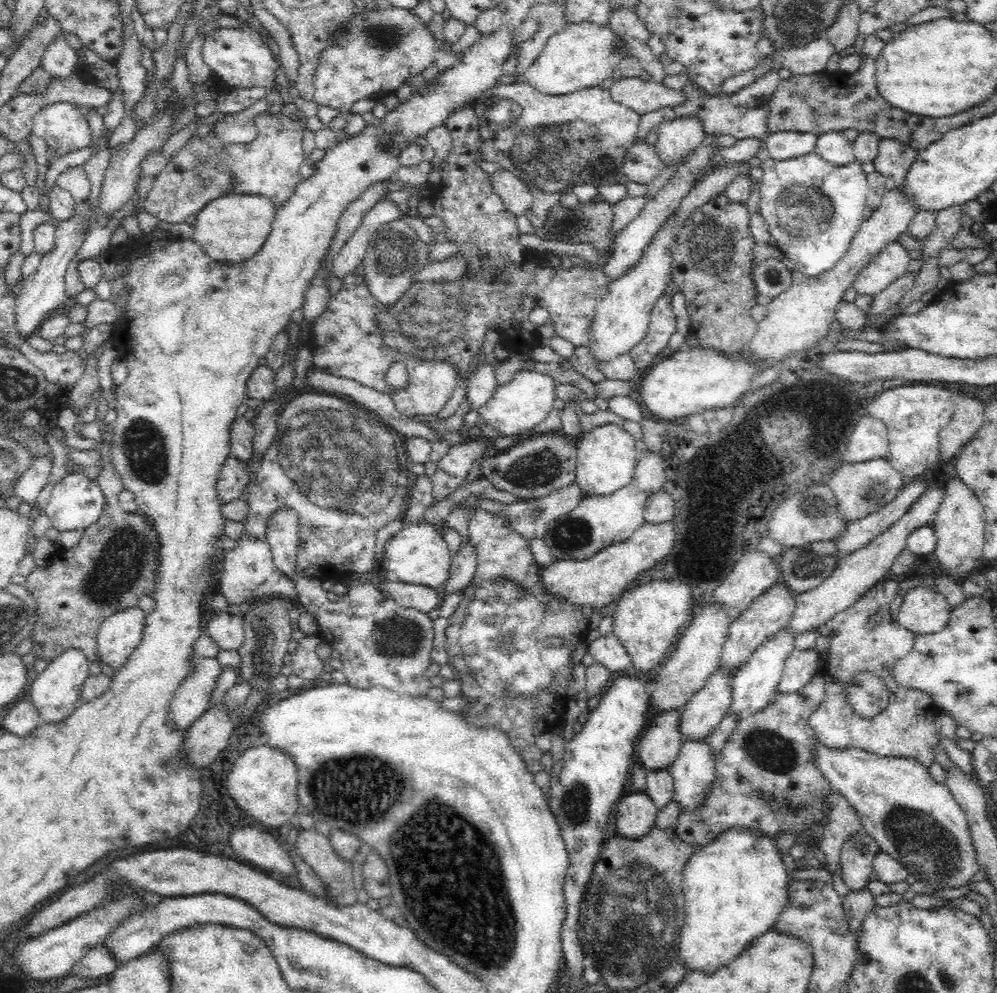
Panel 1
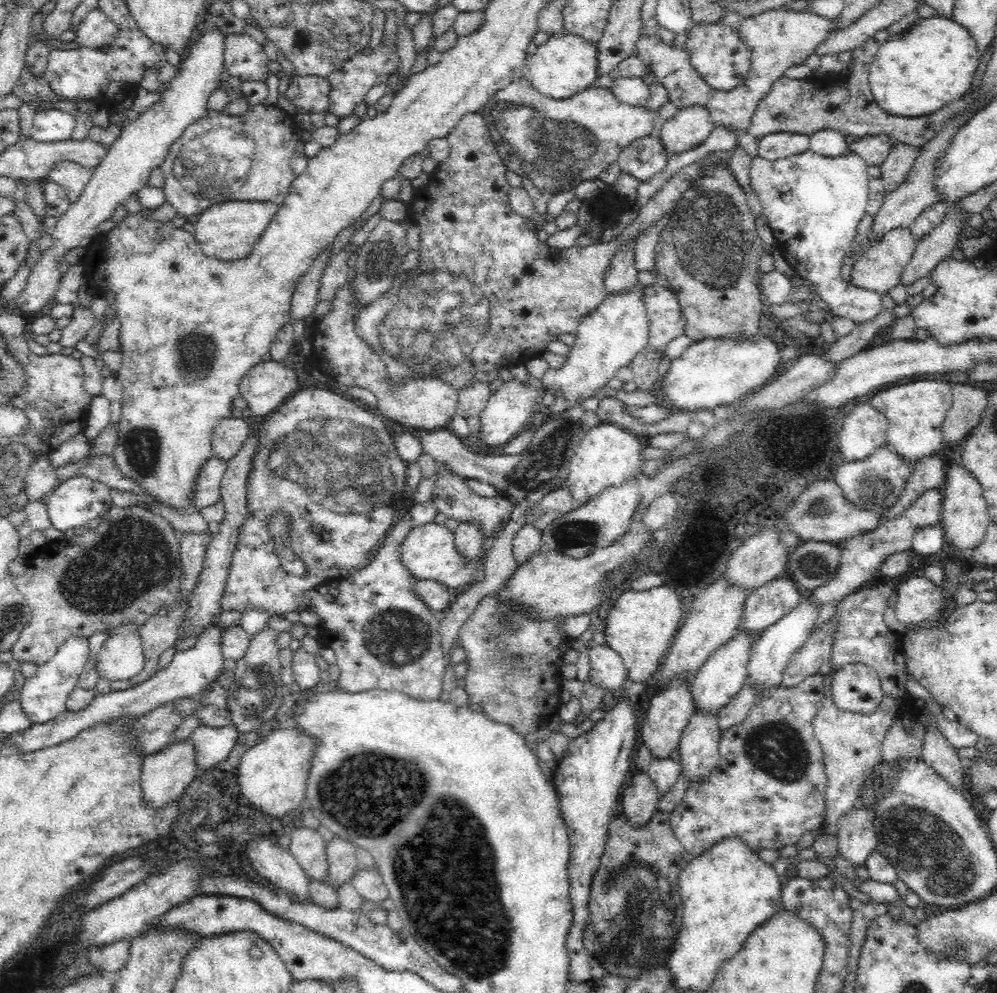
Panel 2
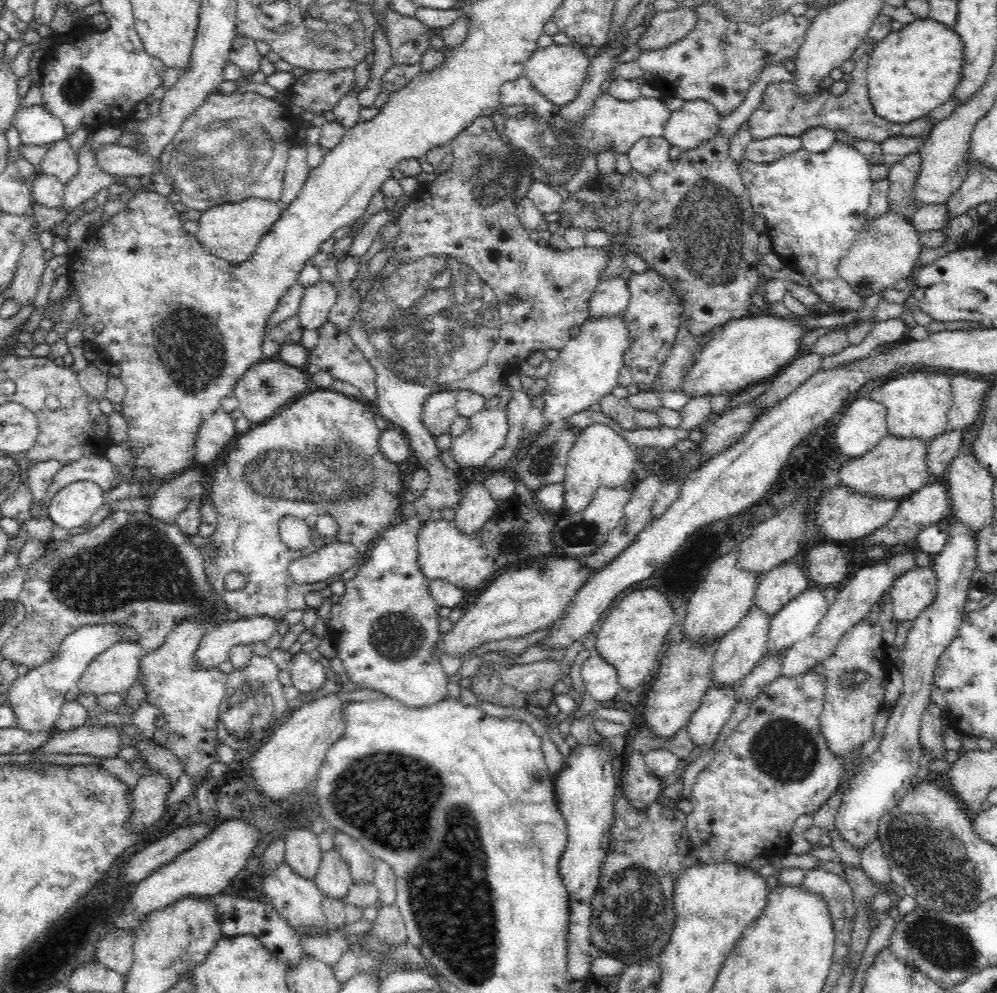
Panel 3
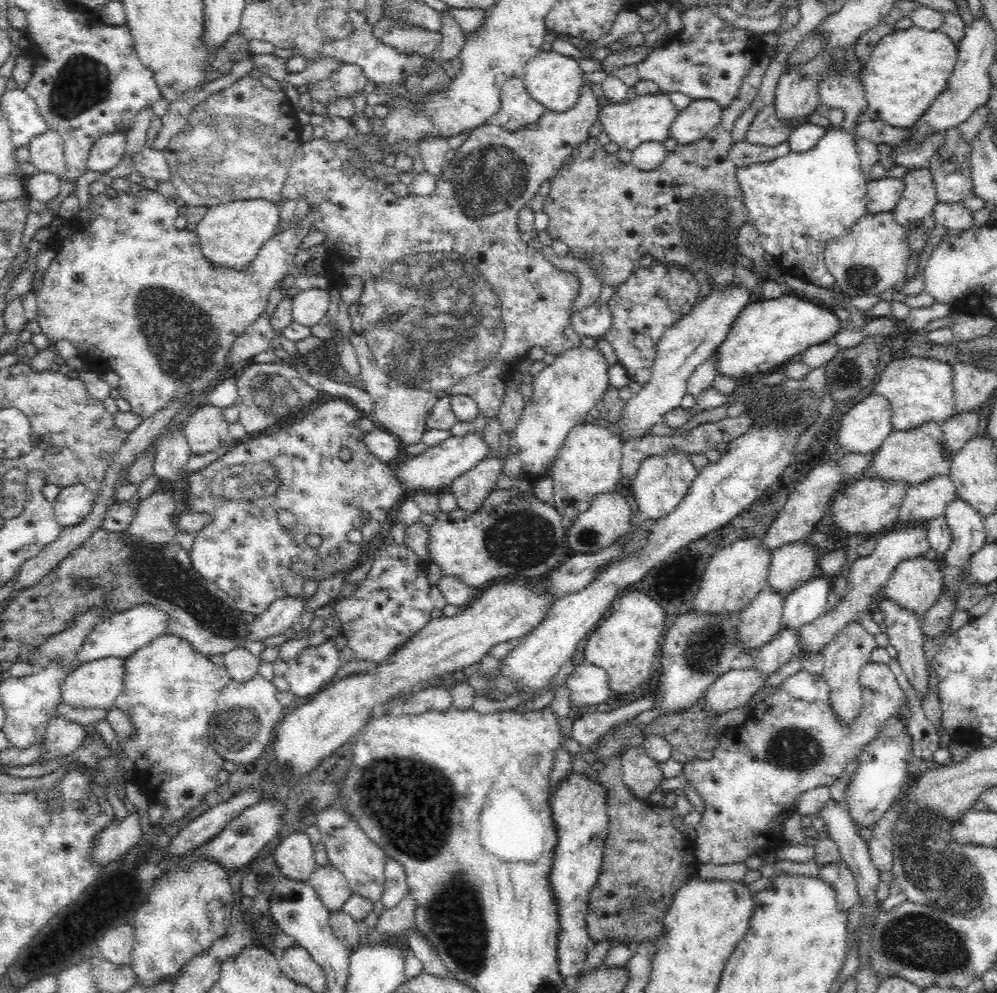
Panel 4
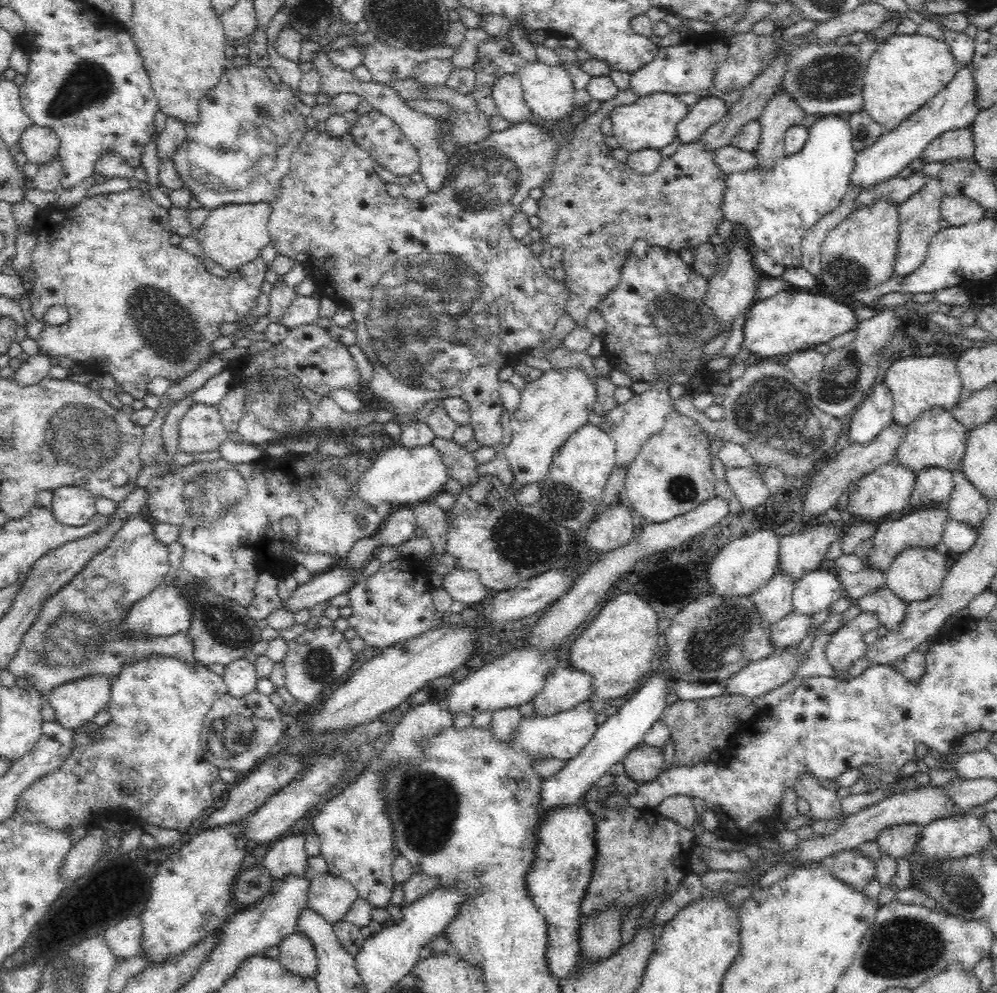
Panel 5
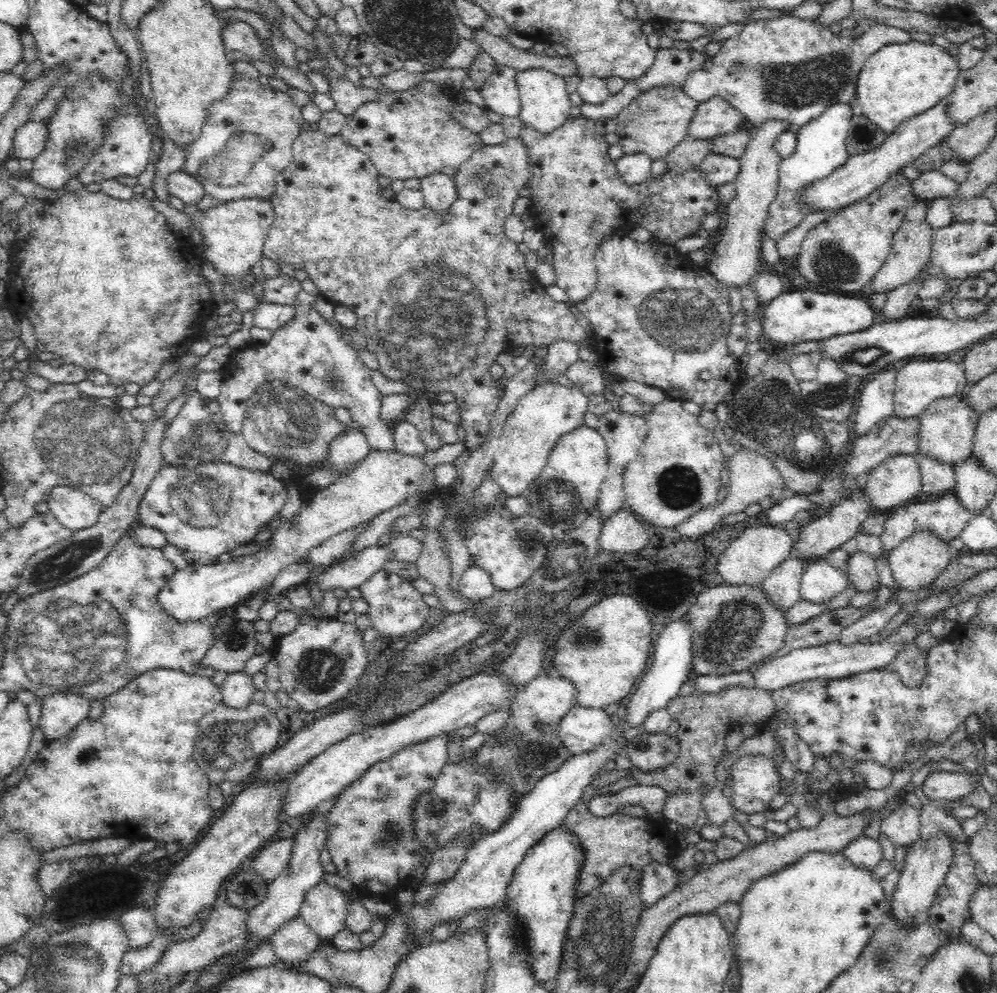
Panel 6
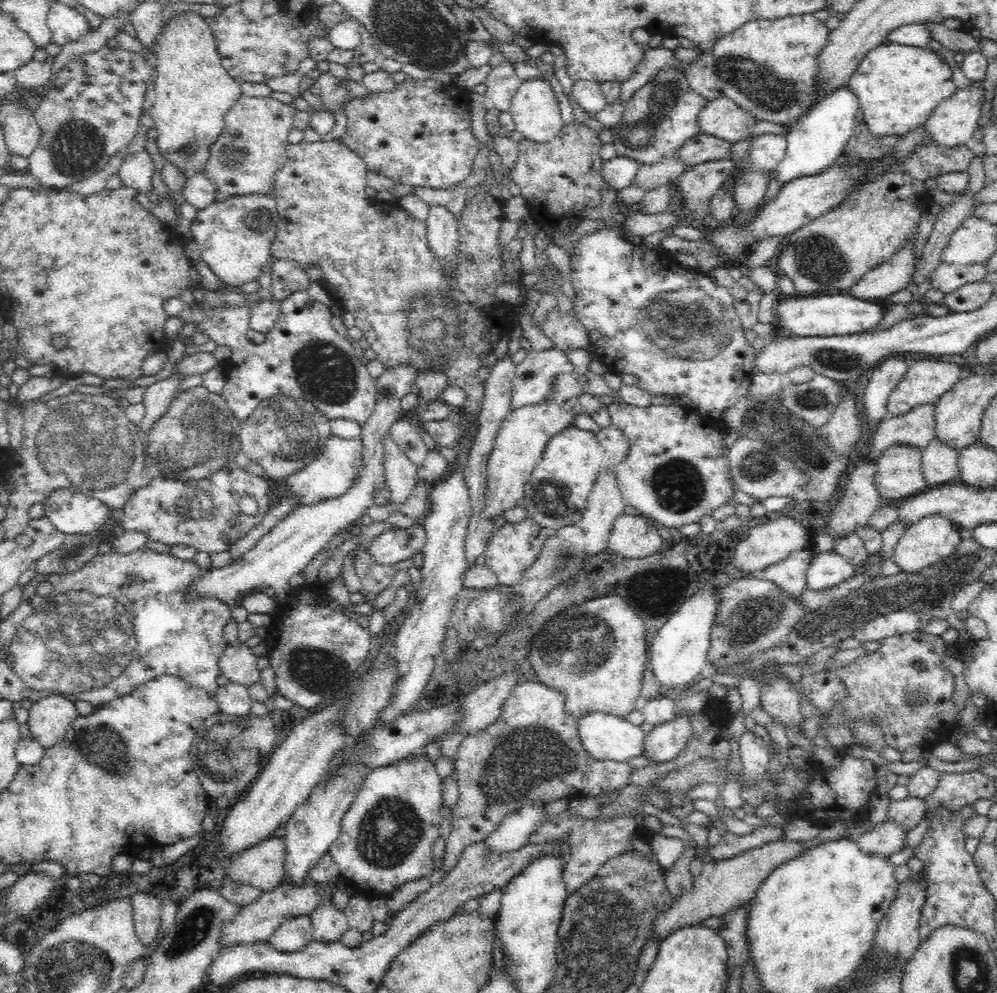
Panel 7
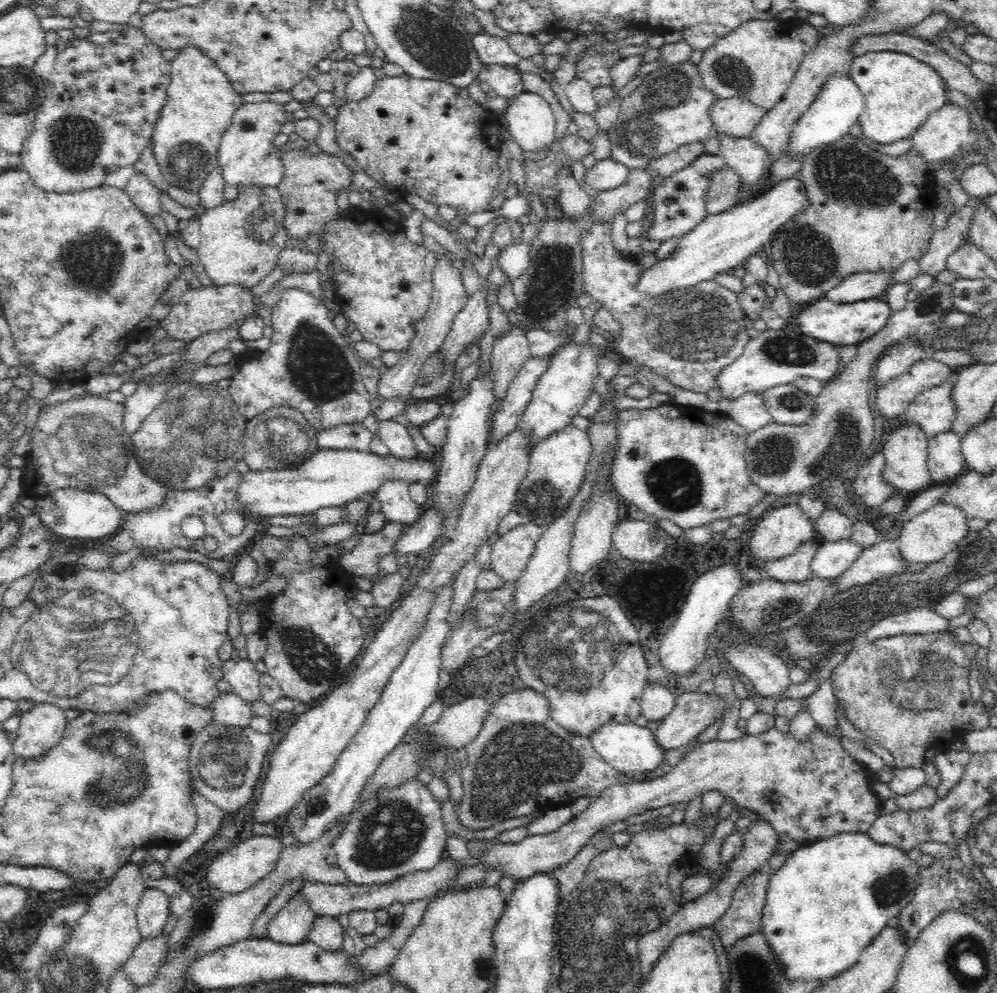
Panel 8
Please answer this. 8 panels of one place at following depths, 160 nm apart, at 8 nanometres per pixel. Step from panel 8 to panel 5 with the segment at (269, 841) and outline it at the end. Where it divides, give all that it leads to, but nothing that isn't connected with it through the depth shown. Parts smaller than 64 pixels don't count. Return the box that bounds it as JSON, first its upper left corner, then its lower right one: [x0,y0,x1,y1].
[260,835,309,879]

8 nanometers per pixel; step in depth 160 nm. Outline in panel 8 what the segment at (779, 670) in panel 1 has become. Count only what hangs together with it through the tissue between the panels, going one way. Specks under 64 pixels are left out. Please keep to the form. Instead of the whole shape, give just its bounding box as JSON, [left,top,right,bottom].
[812,538,864,580]

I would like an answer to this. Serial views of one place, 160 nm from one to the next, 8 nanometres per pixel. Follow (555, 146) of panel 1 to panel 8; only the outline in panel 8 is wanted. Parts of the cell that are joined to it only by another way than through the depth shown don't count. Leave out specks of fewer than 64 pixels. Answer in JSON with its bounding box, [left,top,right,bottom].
[477,60,717,170]

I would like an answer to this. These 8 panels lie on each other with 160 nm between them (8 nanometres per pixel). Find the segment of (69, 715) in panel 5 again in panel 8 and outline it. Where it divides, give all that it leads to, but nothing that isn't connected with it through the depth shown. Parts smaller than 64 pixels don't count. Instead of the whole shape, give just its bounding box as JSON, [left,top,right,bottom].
[12,703,67,759]

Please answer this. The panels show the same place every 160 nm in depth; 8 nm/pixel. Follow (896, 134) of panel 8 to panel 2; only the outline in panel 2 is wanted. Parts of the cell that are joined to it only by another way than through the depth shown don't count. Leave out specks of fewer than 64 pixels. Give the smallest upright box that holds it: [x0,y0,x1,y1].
[870,15,978,116]

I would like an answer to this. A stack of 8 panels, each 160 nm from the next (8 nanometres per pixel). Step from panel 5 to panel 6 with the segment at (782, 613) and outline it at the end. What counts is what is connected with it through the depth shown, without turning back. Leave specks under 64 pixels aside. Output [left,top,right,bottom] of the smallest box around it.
[760,555,806,610]

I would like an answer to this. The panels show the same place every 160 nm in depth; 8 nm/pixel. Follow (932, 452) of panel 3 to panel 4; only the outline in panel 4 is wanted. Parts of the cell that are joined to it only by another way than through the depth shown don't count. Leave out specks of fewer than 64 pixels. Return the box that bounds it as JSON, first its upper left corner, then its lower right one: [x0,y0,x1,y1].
[942,407,980,453]

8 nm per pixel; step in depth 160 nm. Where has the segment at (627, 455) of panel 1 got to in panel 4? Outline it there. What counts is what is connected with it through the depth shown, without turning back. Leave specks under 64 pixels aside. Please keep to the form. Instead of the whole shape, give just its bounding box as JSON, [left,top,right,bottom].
[548,423,621,524]

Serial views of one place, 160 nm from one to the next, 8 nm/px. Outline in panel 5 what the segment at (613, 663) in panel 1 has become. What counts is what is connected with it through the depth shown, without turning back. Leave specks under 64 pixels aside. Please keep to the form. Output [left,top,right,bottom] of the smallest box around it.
[529,667,593,717]

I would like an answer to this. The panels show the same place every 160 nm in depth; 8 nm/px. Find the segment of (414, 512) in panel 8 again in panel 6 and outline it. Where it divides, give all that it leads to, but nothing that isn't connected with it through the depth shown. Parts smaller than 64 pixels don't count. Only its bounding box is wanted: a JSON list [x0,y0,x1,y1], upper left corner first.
[216,292,396,450]

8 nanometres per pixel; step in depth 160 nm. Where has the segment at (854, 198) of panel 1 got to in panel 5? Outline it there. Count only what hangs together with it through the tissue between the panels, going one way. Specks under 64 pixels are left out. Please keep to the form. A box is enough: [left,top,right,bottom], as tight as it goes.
[722,113,857,266]

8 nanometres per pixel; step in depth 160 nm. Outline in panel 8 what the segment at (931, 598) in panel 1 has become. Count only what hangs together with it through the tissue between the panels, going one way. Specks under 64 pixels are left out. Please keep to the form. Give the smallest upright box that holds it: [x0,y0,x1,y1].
[897,501,968,565]

